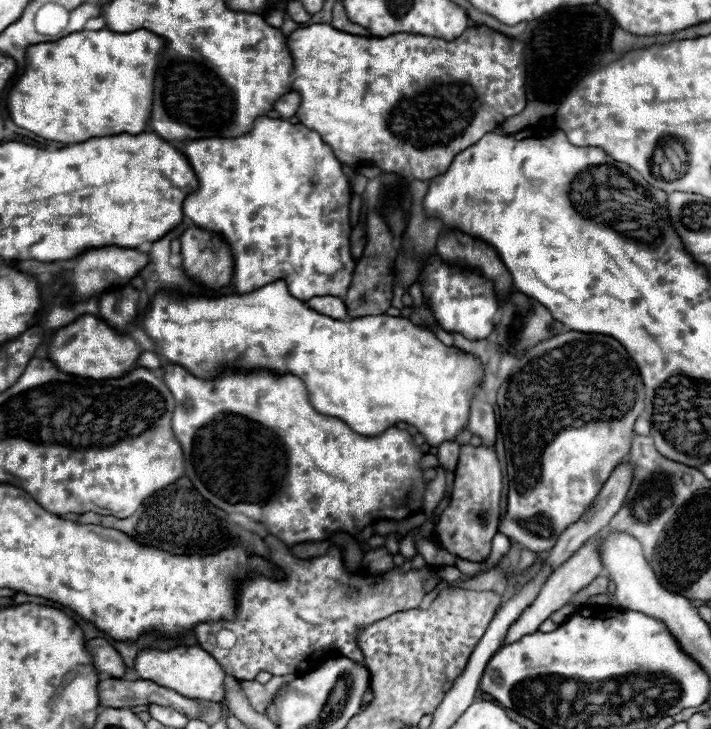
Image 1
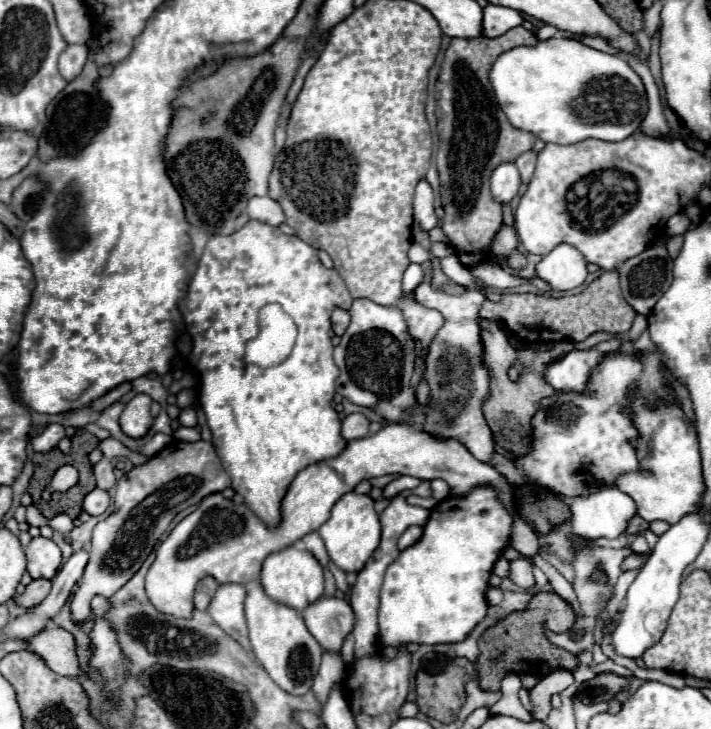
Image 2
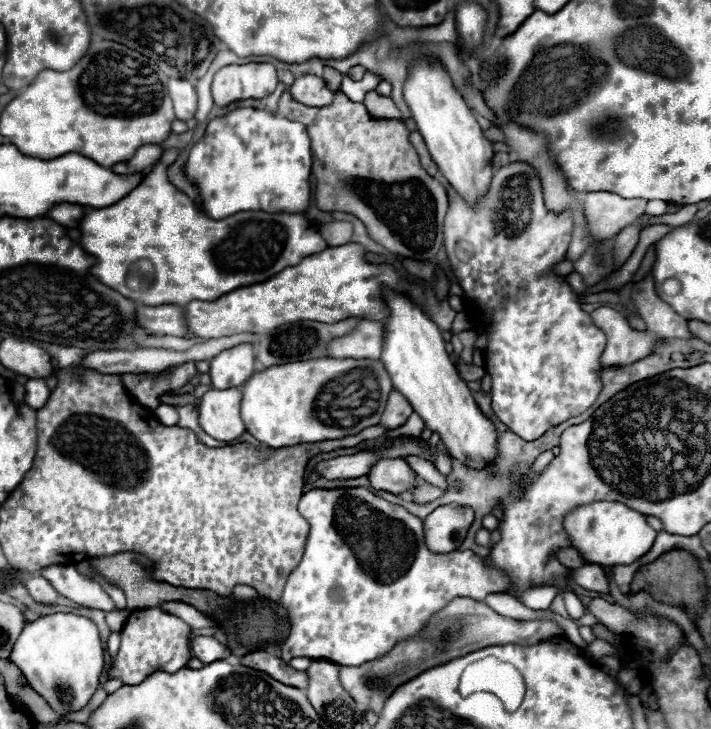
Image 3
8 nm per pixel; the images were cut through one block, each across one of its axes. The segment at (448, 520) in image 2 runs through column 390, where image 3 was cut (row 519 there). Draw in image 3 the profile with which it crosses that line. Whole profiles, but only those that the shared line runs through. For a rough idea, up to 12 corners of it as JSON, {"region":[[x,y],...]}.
{"region":[[600,500],[564,516],[590,564],[632,564],[656,540],[646,516]]}

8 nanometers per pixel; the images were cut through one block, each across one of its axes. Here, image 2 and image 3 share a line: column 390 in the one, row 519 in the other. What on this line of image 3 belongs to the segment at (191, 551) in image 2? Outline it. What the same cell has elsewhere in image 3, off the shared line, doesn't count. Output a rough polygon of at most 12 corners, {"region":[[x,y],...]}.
{"region":[[438,506],[424,518],[424,540],[436,554],[464,542],[474,510]]}

